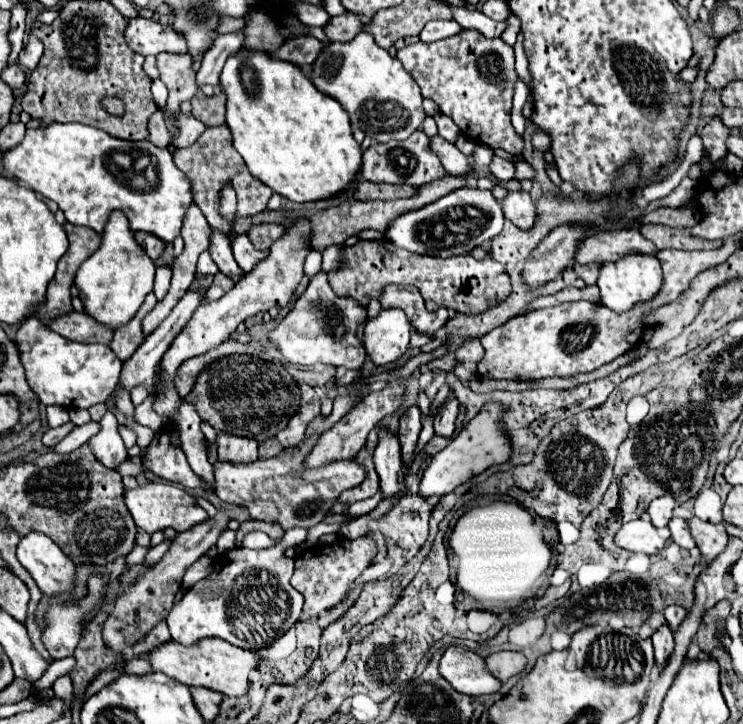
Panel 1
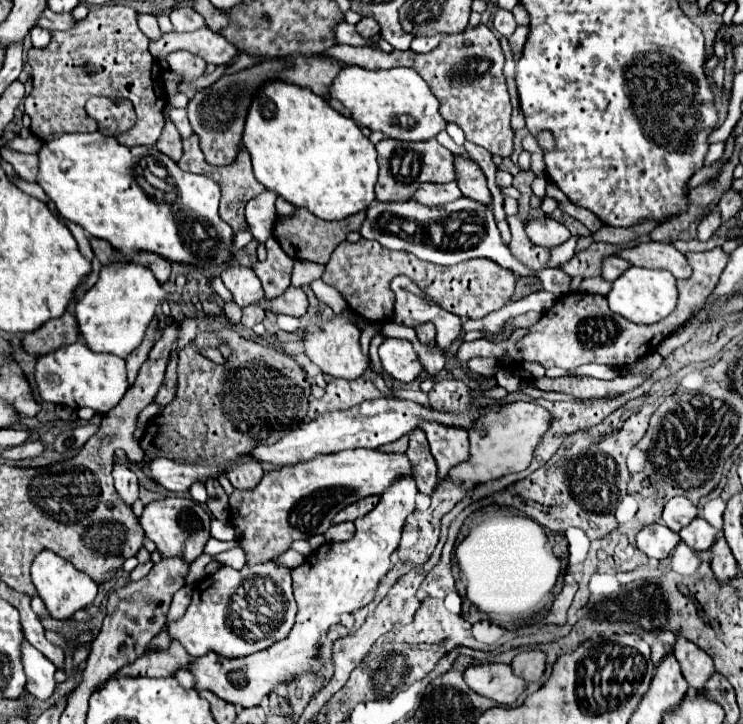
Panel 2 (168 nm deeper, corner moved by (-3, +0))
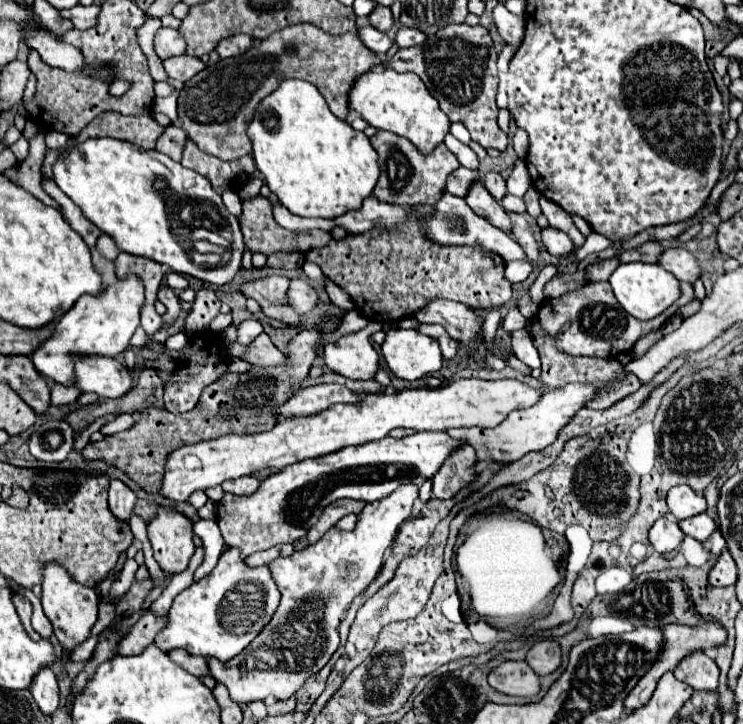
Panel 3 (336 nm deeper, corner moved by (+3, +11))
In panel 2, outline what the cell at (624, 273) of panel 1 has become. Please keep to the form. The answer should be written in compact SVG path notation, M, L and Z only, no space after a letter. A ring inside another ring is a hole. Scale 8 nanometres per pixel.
M628 267L614 283L610 293L606 295L608 305L614 313L622 315L624 319L640 325L656 323L658 319L670 315L676 307L678 291L676 291L676 277L666 269L642 269L642 267Z

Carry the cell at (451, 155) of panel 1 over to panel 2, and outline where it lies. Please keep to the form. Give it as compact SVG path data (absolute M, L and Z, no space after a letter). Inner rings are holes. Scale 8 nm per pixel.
M454 155L454 167L456 167L456 183L462 195L488 205L492 201L492 195L486 187L486 177L482 169L472 159L464 159L462 155Z

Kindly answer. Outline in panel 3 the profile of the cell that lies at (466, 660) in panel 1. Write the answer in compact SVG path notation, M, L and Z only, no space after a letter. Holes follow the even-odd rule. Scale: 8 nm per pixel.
M502 662L490 672L488 682L494 690L512 696L536 696L540 692L540 676L526 662Z

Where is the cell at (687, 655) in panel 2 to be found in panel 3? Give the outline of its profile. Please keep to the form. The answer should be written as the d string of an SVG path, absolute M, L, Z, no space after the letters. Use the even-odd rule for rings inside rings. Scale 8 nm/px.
M694 652L692 656L684 658L678 668L674 670L674 676L686 684L690 684L696 690L712 692L718 686L720 670L714 660L710 660L704 652Z

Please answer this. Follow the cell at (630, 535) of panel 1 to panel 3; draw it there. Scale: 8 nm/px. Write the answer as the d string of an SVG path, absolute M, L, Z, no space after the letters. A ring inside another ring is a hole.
M660 518L654 522L654 526L650 528L650 544L654 546L654 550L658 554L670 554L674 552L682 540L684 540L684 532L680 530L680 526L676 522L672 522L670 518Z

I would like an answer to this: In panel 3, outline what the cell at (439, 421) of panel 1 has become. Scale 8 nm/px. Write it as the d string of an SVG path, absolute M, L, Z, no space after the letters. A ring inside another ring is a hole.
M464 446L460 452L454 452L440 472L432 478L434 484L434 498L446 500L454 498L464 486L472 484L478 476L476 472L476 452L472 446Z

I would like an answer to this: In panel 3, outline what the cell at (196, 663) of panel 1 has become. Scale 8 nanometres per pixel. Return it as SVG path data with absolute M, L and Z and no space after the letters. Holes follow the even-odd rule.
M404 484L384 500L366 504L358 514L358 524L352 532L330 528L316 544L294 552L288 558L268 562L272 578L282 594L280 606L262 632L228 664L208 660L216 682L222 682L230 698L238 704L254 700L288 700L304 682L320 672L340 644L338 626L350 602L364 592L376 578L384 552L392 546L398 526L410 518L414 500L418 498L416 484Z

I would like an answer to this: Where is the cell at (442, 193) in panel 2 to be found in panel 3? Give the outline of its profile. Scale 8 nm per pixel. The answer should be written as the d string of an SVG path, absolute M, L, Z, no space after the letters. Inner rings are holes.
M458 168L450 178L448 178L448 192L454 194L454 196L460 196L464 198L470 190L470 186L474 182L480 182L482 180L482 174L480 172L472 172L468 168Z

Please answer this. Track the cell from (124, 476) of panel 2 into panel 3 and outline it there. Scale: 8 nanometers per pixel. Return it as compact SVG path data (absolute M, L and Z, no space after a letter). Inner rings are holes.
M112 480L110 482L110 512L120 520L120 522L128 522L132 512L134 512L134 504L136 504L136 494L120 480Z

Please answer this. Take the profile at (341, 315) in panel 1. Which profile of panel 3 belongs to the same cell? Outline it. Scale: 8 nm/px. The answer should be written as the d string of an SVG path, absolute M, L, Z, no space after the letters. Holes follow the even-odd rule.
M370 320L366 328L360 330L360 332L354 332L354 334L346 334L342 336L338 342L334 344L326 344L324 346L324 352L322 352L322 358L326 362L326 366L330 370L334 370L336 374L340 376L346 376L350 380L372 380L380 368L380 356L378 352L374 350L374 346L370 344L370 337L374 333L382 330L383 323L376 322L376 320Z

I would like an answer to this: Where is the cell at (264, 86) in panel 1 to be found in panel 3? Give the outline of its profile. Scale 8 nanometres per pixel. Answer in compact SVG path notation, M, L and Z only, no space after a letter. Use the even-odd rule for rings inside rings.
M306 80L280 82L280 86L256 108L256 116L248 126L248 136L254 144L252 158L260 174L264 176L264 182L278 196L280 204L296 216L338 218L350 210L358 210L362 202L372 196L372 190L380 176L378 154L370 146L366 134L356 132L348 122L338 120L326 106L322 94L314 88L314 84Z

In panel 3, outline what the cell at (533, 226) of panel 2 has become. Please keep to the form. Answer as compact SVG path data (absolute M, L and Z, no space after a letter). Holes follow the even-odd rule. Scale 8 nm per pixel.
M544 228L542 230L542 242L546 250L556 258L566 258L574 252L574 242L568 238L568 234L556 230L556 228Z

